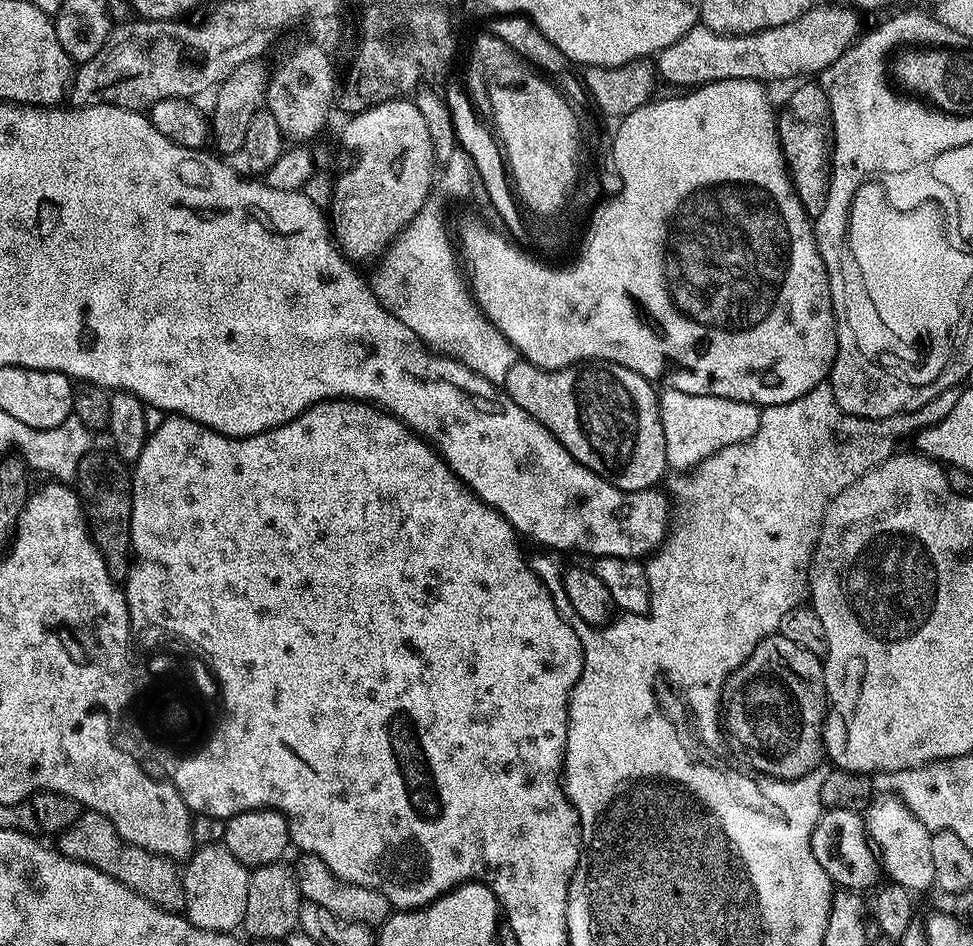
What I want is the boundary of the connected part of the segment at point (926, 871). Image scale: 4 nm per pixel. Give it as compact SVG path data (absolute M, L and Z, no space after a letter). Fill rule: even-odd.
M887 794L873 799L866 812L866 827L878 859L893 884L907 888L913 894L924 892L935 885L934 862L930 862L928 838L930 829L900 801L899 796Z

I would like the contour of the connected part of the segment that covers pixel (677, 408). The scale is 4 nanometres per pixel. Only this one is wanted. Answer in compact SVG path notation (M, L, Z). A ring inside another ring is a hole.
M664 388L658 399L662 434L666 434L666 462L672 470L691 470L718 450L746 442L760 425L761 409L750 402L721 396L682 394L682 390L673 388Z

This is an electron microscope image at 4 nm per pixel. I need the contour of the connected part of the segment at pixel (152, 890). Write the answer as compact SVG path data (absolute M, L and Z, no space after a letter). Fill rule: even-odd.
M85 811L67 832L59 833L58 840L58 850L66 858L94 866L102 870L102 874L110 874L110 878L122 882L122 886L134 890L137 896L146 898L162 910L183 913L181 869L166 856L157 856L155 852L126 843L102 814Z

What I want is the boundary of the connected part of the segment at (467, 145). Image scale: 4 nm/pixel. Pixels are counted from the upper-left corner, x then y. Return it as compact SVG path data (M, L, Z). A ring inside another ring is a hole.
M450 83L447 90L444 90L444 97L454 122L457 145L461 151L467 153L468 159L472 162L473 171L481 175L483 185L490 196L490 202L494 203L495 210L502 217L505 233L510 235L513 241L520 244L522 244L522 241L525 243L528 238L528 230L522 224L521 209L517 197L514 195L507 171L507 163L497 137L489 127L487 129L484 126L485 121L476 111L463 83Z

